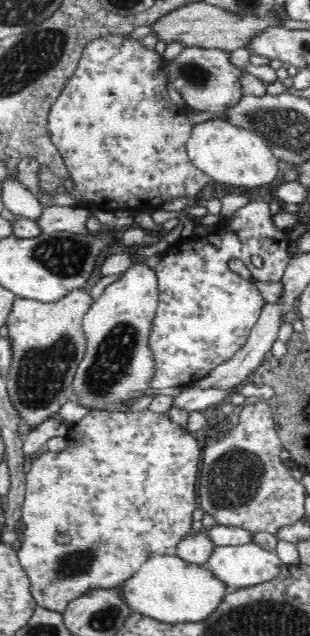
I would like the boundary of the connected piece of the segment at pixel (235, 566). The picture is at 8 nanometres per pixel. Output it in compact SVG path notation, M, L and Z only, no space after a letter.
M253 542L213 546L208 553L208 557L201 564L206 571L215 576L215 579L219 579L220 583L227 584L230 590L271 581L277 574L282 573L283 566L280 557L276 553L263 549L262 546Z

